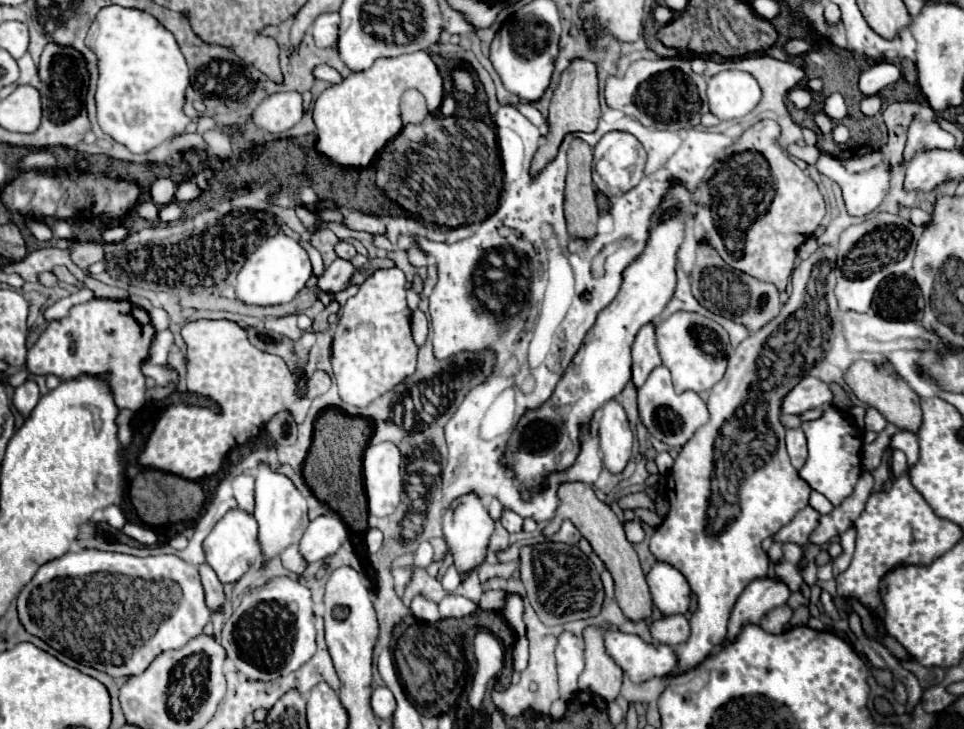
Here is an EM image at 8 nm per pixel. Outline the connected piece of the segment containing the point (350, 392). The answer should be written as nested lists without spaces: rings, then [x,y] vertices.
[[[379,269],[365,279],[357,295],[347,299],[339,313],[333,373],[339,397],[353,407],[367,407],[415,371],[417,345],[411,335],[411,309],[405,301],[405,285],[407,279],[401,269]]]

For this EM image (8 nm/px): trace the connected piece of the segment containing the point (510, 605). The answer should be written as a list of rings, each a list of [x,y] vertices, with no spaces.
[[[515,595],[507,597],[507,605],[503,611],[499,611],[499,615],[507,621],[507,625],[519,635],[525,635],[525,621],[523,621],[523,601]]]

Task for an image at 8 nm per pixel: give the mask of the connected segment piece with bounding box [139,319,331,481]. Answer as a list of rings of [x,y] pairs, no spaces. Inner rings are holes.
[[[193,321],[183,327],[181,335],[187,343],[187,389],[215,401],[219,413],[203,405],[179,403],[167,407],[156,420],[145,449],[139,455],[141,465],[169,471],[191,481],[209,477],[219,471],[221,459],[231,447],[257,437],[267,421],[281,409],[289,409],[295,421],[301,423],[311,399],[325,393],[331,385],[325,373],[315,373],[307,377],[307,395],[297,397],[295,389],[301,375],[291,375],[277,355],[255,349],[247,341],[247,331],[233,321]]]

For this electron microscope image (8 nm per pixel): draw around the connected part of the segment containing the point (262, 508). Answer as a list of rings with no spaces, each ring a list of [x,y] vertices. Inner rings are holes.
[[[261,461],[257,465],[253,477],[255,477],[255,513],[253,513],[253,517],[259,523],[259,541],[263,547],[263,555],[267,559],[271,559],[271,557],[281,555],[289,545],[299,543],[303,531],[309,525],[307,501],[285,475],[277,473],[265,461]]]

